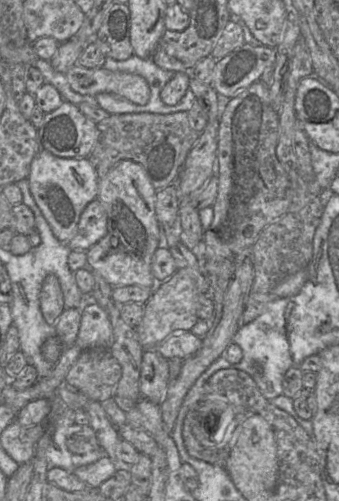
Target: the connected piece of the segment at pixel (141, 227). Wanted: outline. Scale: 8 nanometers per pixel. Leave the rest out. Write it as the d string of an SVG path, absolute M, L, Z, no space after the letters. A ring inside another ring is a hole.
M133 161L117 163L103 178L99 179L98 200L107 213L107 234L86 252L88 268L99 273L113 287L155 287L152 260L160 247L162 226L155 211L157 189L153 186L143 167Z

